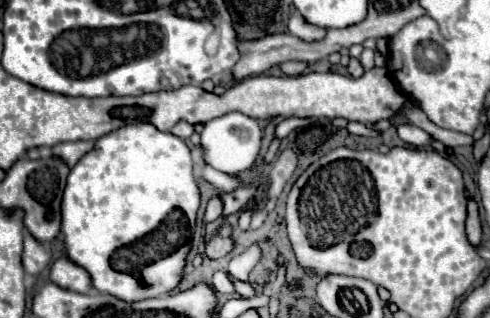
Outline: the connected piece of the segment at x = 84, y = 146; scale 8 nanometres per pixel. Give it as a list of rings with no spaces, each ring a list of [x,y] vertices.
[[[92,141],[58,143],[56,147],[52,147],[52,155],[54,155],[54,157],[62,157],[62,161],[66,161],[68,167],[74,167],[74,165],[80,161],[80,157],[84,157],[92,147],[94,147]]]

